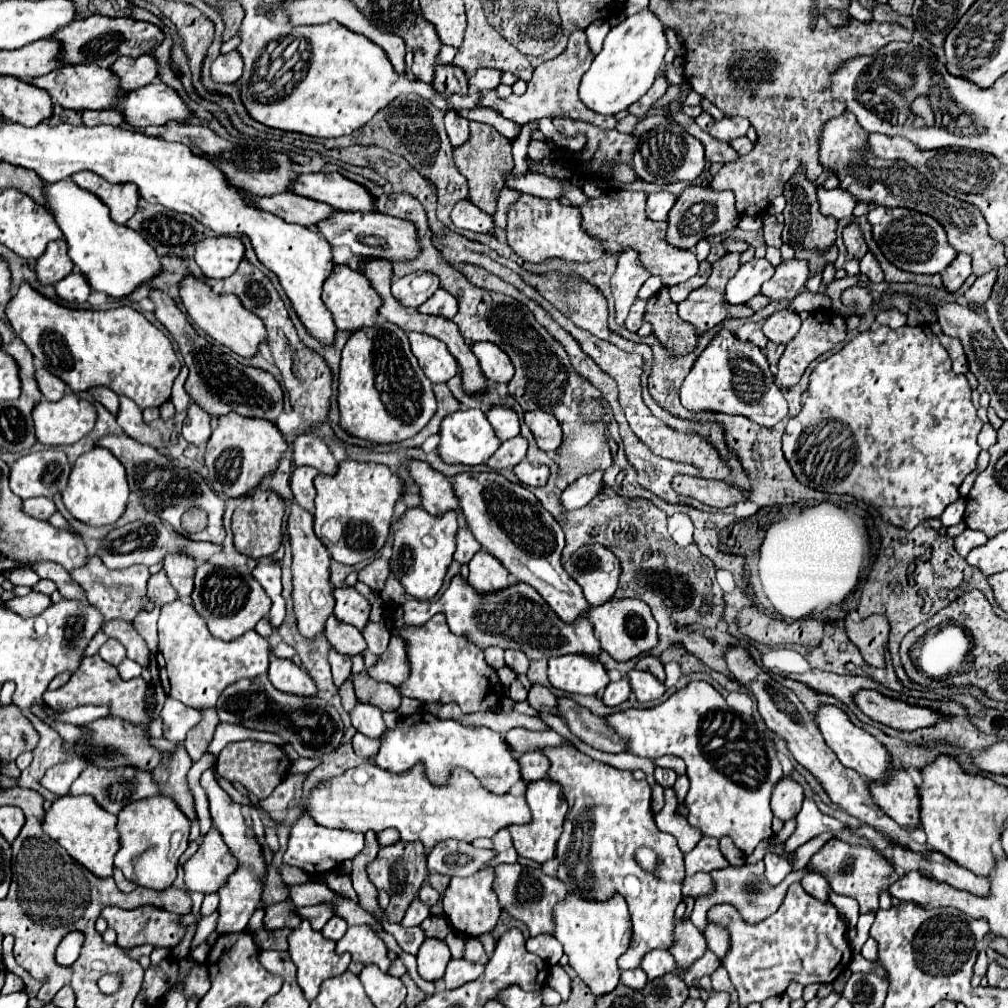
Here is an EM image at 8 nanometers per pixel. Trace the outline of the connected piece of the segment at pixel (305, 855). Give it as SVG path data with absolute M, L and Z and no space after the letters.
M302 815L290 831L288 849L284 853L284 863L302 869L308 875L324 875L328 871L336 871L336 867L340 867L342 861L354 859L358 855L358 851L362 851L362 847L364 847L364 835L362 833L334 831L334 829L318 827L316 823L310 823L306 819L306 815Z

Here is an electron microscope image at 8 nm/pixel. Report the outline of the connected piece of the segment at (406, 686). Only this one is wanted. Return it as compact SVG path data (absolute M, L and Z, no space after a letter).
M392 603L392 613L386 619L386 627L392 635L398 635L406 643L406 657L410 663L408 679L398 687L402 697L418 699L420 703L456 703L462 713L494 711L502 699L502 685L496 671L484 661L484 653L478 645L454 635L446 627L444 615L434 615L428 623L412 627L402 623L400 605Z

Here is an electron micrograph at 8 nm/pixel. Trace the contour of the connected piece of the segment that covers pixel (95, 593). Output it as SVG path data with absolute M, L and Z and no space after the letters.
M90 557L88 565L80 567L78 571L70 571L70 577L84 589L86 599L102 611L104 623L114 621L114 619L134 621L134 617L148 605L146 581L150 577L150 571L146 565L132 565L128 569L112 571L106 565L102 565L102 561L98 557Z

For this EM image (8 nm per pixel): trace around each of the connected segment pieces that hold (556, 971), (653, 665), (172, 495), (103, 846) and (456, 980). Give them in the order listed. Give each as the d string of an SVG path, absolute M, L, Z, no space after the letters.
M556 964L549 969L546 984L559 991L563 1001L568 999L571 993L571 979L560 965Z
M652 655L640 657L638 663L636 663L636 669L638 669L638 671L650 671L650 673L652 673L656 679L660 679L660 681L666 679L666 675L664 675L664 665L662 665L656 657L652 657Z
M104 435L96 447L104 447L108 451L114 453L114 457L126 467L126 477L128 477L128 485L130 485L130 491L138 493L144 501L144 505L156 513L160 519L164 519L172 529L176 529L180 535L188 535L182 525L180 525L180 517L186 509L190 507L202 507L206 513L208 513L208 525L202 533L196 533L192 535L194 541L208 541L208 543L222 543L224 541L224 527L222 527L222 515L224 515L224 501L214 495L214 491L210 491L208 483L192 473L192 479L190 479L190 473L186 469L180 469L176 465L172 465L162 453L158 453L154 447L148 447L148 445L140 445L136 443L134 439L126 437L126 435Z
M66 795L52 803L52 807L46 811L44 819L44 831L54 841L58 841L70 857L74 857L80 865L84 865L90 873L96 877L112 877L114 871L114 855L120 849L120 835L116 831L116 815L110 815L108 811L102 811L90 799L90 795Z
M452 959L448 963L446 975L444 975L446 989L458 989L464 983L476 981L482 973L484 973L484 965L480 965L480 963L470 963L466 959Z

